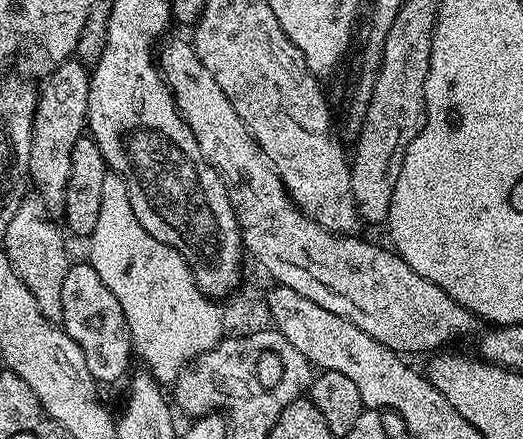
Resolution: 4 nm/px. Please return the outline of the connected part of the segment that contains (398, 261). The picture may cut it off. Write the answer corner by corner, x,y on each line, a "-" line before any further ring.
169,39
161,44
156,55
156,66
162,73
162,80
170,88
178,112
182,114
192,137
196,137
200,153
209,161
214,172
221,177
222,184
226,186
228,201
232,205
242,234
243,248
248,252
249,258
251,255
274,278
275,284
296,289
300,297
308,297
308,301
316,301
320,309
328,309
328,313
336,313
336,317
352,321
356,329
364,329
368,337
376,337
380,345
388,345
388,349
399,353
434,353
445,348
442,347
445,343
454,343
457,339
479,334
480,320
477,315
464,309
464,305
452,301
452,297
448,297
448,293
444,293
440,285
432,285
428,277
420,277
420,273
412,270
393,250
385,251
366,239
354,239
358,237
350,233
329,231
309,219
290,200
290,194
282,184
282,179
274,172
274,167
267,161
252,133
248,133
244,121
240,121
236,109
232,109
232,101
228,101
228,97
224,97
224,89
216,85
216,77
212,77
212,73
204,69
204,65
194,53
193,42

